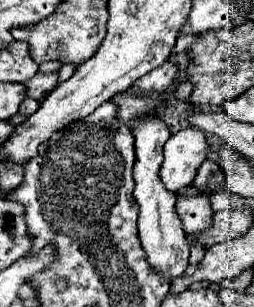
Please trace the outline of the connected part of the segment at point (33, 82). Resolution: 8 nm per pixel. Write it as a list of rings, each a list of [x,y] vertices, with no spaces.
[[[38,72],[34,78],[30,78],[30,80],[24,82],[24,86],[26,86],[26,94],[28,94],[30,98],[38,100],[42,94],[54,90],[56,82],[58,82],[58,72],[48,72],[48,74]]]

